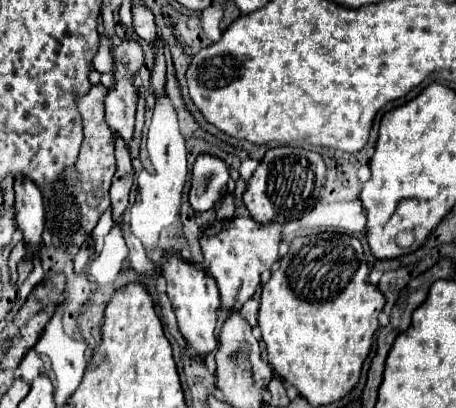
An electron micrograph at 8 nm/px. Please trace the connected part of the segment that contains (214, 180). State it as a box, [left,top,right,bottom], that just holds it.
[189,155,229,211]

